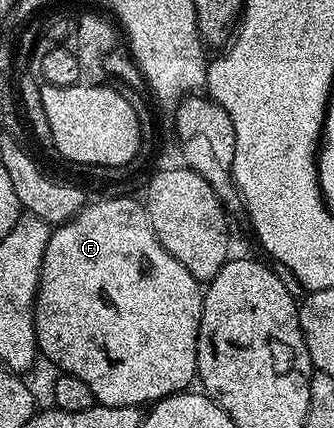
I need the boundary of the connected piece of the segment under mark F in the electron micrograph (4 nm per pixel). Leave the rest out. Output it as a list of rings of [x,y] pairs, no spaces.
[[[98,199],[87,202],[86,206],[76,215],[70,216],[65,223],[55,226],[50,232],[50,240],[48,241],[48,249],[44,253],[44,261],[42,262],[42,272],[38,278],[38,295],[34,299],[34,328],[36,329],[36,337],[38,338],[38,350],[43,356],[47,355],[52,362],[59,368],[59,372],[71,375],[72,377],[80,377],[80,381],[88,381],[88,389],[92,389],[95,404],[103,407],[136,407],[141,408],[142,403],[145,405],[153,405],[159,399],[167,399],[170,395],[179,394],[191,386],[195,382],[198,374],[198,330],[200,329],[200,317],[202,316],[202,297],[204,291],[200,286],[199,280],[192,277],[192,273],[188,273],[188,269],[184,269],[184,265],[180,265],[180,261],[176,261],[176,257],[172,257],[172,253],[168,253],[160,245],[160,241],[156,237],[156,233],[150,224],[150,218],[146,212],[145,206],[141,202],[138,203],[134,199]]]

